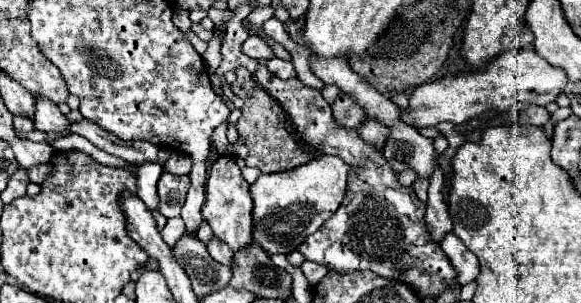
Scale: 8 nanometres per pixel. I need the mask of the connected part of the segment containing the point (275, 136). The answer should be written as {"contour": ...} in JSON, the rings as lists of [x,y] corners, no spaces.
{"contour":[[[245,66],[235,68],[235,74],[237,74],[237,80],[231,84],[231,92],[245,100],[243,108],[241,108],[243,116],[237,122],[237,130],[239,130],[241,140],[249,148],[249,156],[245,158],[247,166],[257,166],[263,174],[271,174],[271,172],[301,166],[301,164],[321,156],[319,152],[305,154],[299,148],[299,144],[293,140],[293,136],[285,128],[285,112],[281,110],[281,106],[277,104],[275,98],[271,98],[265,90],[261,90],[261,86],[257,82],[253,82],[253,78],[249,76]]]}

